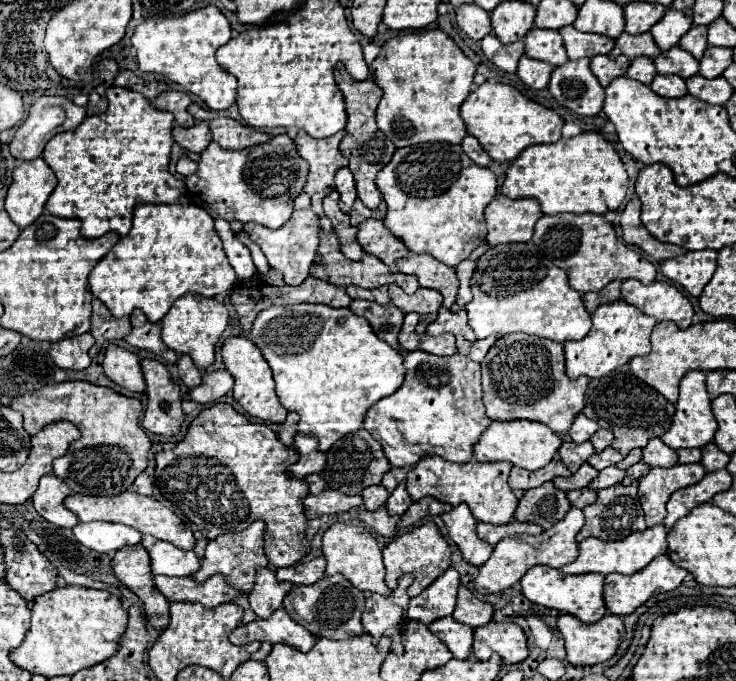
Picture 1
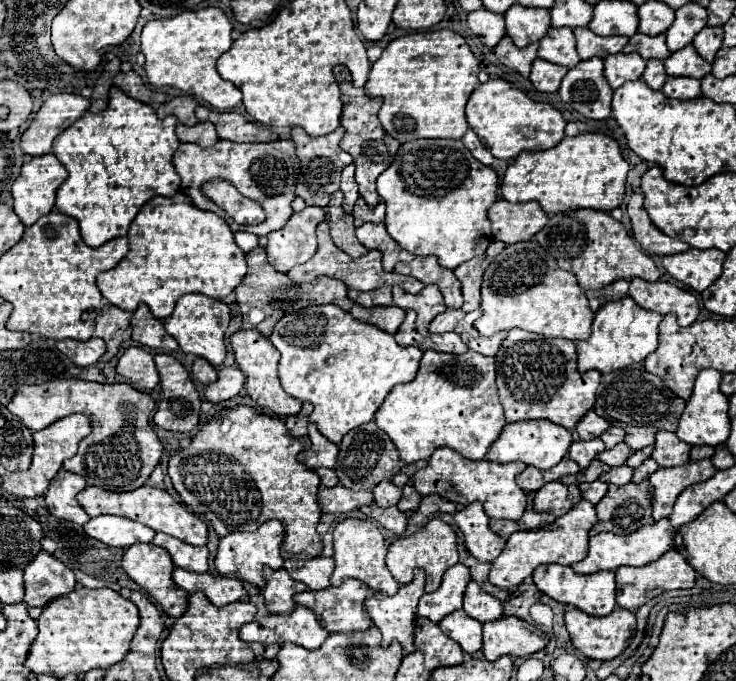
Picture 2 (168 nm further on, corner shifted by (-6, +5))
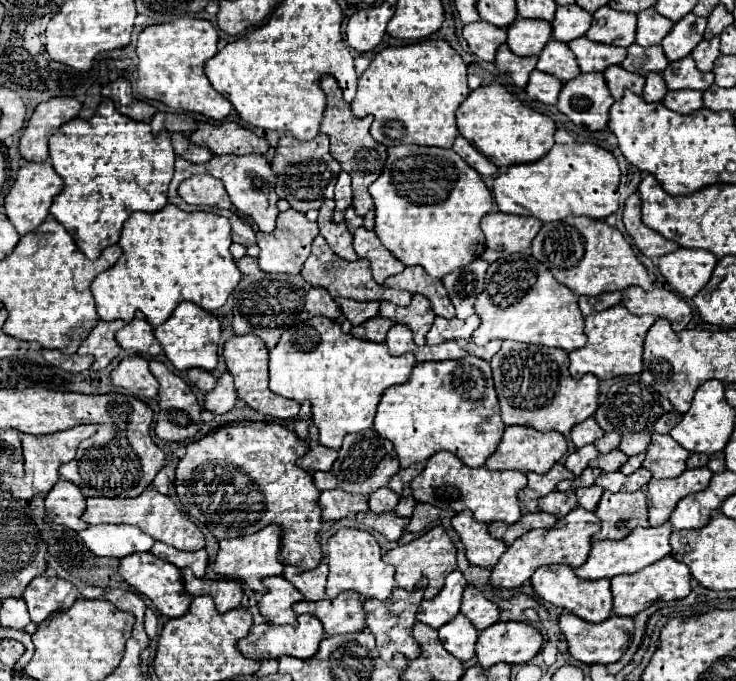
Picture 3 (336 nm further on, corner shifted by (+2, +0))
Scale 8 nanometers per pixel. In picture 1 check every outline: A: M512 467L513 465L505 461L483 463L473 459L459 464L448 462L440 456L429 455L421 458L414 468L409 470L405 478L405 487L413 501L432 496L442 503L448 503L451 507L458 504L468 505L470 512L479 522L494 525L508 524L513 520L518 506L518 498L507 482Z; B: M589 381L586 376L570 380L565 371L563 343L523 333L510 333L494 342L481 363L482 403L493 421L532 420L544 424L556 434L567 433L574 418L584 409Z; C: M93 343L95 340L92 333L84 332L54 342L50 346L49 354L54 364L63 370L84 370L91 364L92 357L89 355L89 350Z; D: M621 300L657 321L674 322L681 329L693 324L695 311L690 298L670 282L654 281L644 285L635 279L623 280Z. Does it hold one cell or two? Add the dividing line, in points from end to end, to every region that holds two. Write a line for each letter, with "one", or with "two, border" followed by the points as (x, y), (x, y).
A: one
B: one
C: one
D: one

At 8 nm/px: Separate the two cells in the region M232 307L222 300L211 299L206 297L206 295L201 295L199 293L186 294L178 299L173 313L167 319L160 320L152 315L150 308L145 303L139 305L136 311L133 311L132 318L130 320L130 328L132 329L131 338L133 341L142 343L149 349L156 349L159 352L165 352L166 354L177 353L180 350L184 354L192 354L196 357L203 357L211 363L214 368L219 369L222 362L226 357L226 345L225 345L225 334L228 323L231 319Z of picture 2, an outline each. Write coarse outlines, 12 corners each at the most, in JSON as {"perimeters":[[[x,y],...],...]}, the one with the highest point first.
{"perimeters":[[[199,293],[178,299],[164,329],[184,354],[219,369],[232,307]],[[145,303],[133,311],[133,341],[176,354],[178,342]]]}

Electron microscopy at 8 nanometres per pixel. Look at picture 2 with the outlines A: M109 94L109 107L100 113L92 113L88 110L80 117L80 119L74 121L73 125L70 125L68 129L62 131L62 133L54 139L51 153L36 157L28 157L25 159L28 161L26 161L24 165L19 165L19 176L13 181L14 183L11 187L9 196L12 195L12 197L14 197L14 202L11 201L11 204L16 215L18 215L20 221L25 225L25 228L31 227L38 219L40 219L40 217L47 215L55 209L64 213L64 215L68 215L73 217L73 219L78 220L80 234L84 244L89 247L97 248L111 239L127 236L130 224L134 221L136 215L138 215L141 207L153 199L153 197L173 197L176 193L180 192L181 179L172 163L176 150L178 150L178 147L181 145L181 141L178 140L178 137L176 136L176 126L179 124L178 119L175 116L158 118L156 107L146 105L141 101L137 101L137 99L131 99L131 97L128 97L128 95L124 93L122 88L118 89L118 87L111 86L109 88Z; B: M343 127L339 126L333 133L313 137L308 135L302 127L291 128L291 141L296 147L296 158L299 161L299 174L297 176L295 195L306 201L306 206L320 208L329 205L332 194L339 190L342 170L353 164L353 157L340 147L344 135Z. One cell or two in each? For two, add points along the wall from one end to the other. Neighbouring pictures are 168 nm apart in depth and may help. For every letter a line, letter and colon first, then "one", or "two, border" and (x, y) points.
A: two, border (51, 151), (67, 172), (66, 178), (55, 190), (54, 208)
B: one

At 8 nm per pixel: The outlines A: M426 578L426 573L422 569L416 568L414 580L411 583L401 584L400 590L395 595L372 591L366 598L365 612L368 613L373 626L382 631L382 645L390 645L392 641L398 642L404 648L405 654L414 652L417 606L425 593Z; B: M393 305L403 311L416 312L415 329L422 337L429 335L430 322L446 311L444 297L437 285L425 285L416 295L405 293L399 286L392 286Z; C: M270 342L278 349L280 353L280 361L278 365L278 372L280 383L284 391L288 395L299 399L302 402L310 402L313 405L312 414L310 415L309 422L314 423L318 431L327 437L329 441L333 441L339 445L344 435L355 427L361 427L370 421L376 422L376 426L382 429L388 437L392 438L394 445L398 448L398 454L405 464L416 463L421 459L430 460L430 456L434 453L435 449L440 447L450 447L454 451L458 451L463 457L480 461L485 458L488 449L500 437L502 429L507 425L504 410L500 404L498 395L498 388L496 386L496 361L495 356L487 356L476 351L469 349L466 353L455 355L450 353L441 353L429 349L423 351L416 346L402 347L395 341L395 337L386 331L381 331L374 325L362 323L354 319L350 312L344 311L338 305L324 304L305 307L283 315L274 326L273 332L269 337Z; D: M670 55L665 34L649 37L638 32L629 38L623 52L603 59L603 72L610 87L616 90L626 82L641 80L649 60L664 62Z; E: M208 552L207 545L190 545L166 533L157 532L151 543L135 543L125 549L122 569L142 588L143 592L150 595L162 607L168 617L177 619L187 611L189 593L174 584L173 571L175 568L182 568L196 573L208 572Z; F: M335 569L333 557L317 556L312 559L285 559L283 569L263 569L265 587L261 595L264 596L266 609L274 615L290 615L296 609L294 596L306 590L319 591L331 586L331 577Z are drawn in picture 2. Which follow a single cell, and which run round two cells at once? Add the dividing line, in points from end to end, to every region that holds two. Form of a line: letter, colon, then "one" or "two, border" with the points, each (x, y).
A: one
B: one
C: two, border (423, 352), (415, 376), (395, 385), (387, 393), (375, 411), (374, 419)
D: two, border (623, 52), (636, 52), (647, 61)
E: two, border (151, 543), (161, 546), (169, 554), (175, 567)
F: two, border (283, 567), (290, 577), (302, 582), (309, 589)

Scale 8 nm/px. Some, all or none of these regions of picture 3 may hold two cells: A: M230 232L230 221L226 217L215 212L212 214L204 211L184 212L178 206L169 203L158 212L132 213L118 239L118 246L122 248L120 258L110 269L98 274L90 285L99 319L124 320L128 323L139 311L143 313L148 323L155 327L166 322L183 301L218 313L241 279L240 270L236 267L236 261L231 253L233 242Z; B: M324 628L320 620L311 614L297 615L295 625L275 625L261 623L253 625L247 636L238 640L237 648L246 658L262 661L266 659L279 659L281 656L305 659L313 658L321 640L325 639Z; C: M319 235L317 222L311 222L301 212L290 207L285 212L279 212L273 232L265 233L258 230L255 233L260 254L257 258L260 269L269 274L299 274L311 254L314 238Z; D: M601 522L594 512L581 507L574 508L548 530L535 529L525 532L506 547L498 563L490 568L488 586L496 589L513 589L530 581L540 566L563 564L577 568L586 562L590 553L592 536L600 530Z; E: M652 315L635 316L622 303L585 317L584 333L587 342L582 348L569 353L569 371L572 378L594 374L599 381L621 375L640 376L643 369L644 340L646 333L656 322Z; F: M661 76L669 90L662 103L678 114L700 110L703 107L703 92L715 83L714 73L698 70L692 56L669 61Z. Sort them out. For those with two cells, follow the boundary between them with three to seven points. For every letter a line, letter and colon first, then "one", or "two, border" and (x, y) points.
A: one
B: one
C: one
D: one
E: one
F: two, border (669, 90), (690, 88), (702, 92)

